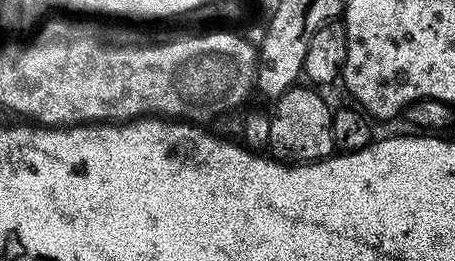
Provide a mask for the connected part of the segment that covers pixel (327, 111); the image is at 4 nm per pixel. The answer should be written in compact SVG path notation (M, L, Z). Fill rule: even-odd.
M292 86L288 92L278 96L274 101L275 109L270 109L269 152L274 159L288 164L314 164L317 160L326 160L335 152L333 108L323 101L319 93L322 91L311 86L299 87Z

